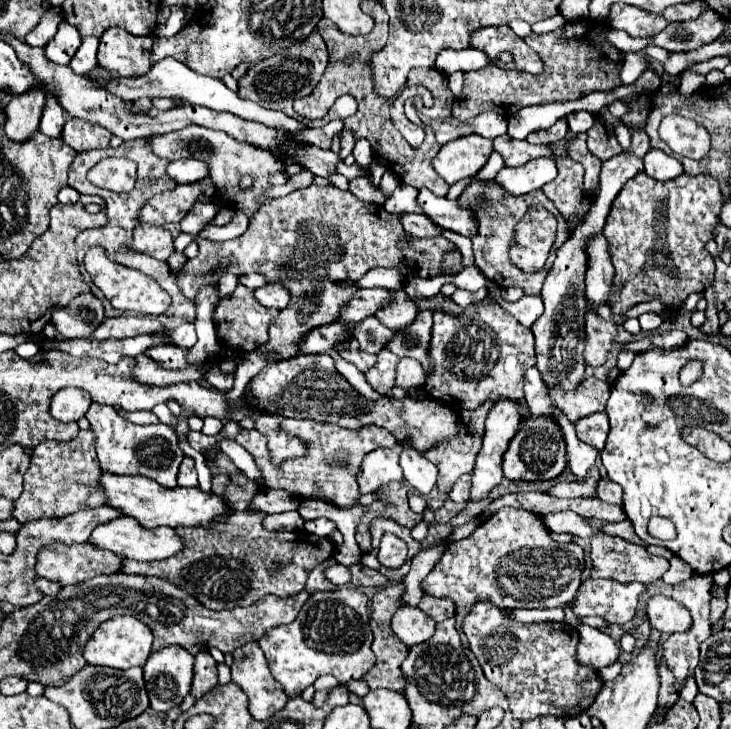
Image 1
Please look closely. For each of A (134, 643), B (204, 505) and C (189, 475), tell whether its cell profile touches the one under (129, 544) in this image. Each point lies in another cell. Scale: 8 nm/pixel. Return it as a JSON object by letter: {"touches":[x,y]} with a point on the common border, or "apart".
{"A":"apart","B":{"touches":[145,527]},"C":"apart"}

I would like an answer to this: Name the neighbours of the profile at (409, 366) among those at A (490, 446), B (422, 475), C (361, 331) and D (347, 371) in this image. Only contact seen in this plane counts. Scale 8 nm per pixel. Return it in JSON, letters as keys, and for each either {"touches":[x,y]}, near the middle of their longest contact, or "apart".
{"A":"apart","B":"apart","C":"apart","D":"apart"}

